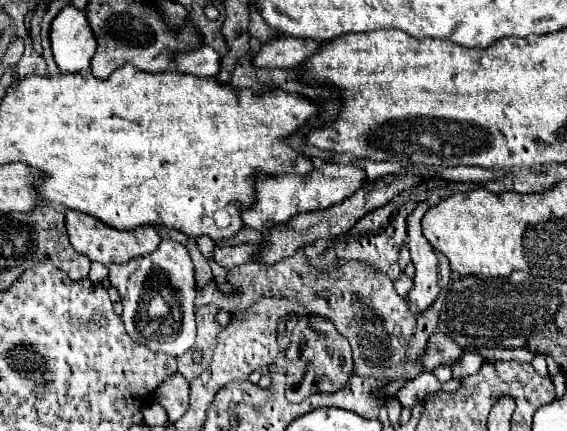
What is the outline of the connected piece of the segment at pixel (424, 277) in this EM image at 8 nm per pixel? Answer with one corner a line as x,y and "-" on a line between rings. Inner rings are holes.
419,203
407,217
407,245
415,265
415,287
409,293
409,301
413,301
419,311
425,311
435,301
451,275
447,257
435,251
421,233
421,219
425,211
427,203

